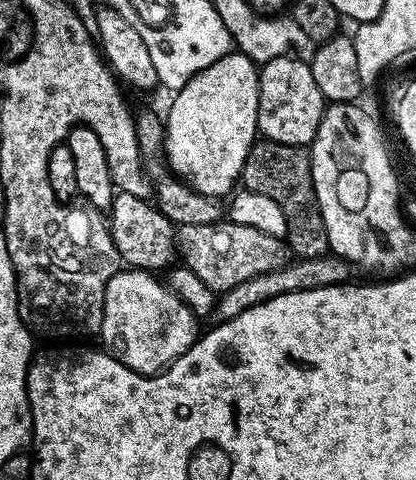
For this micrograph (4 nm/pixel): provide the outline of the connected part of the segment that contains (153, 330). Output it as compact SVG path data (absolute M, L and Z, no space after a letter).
M120 269L114 276L108 281L106 286L106 292L104 293L104 317L102 318L102 329L100 332L100 339L103 339L105 350L109 351L114 358L119 359L122 364L124 364L128 369L133 371L139 371L141 375L157 375L158 372L167 370L170 364L178 360L184 352L187 351L192 344L194 344L195 339L199 338L200 330L200 320L194 316L192 309L187 305L186 302L174 291L171 291L169 286L165 282L162 283L158 280L159 276L157 274L151 273L149 271L139 271L137 269Z

